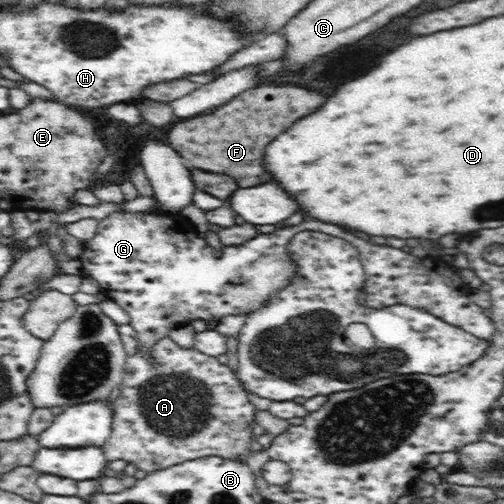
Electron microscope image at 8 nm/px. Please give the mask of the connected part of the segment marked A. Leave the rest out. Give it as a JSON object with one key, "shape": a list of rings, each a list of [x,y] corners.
{"shape":[[[118,325],[117,331],[125,350],[125,368],[123,369],[123,379],[119,386],[119,394],[113,402],[110,401],[113,413],[111,431],[109,437],[101,446],[102,450],[106,450],[104,455],[107,462],[122,458],[122,460],[134,462],[134,464],[138,464],[138,468],[142,468],[142,470],[152,473],[152,470],[157,471],[169,466],[174,466],[174,464],[180,464],[181,462],[204,457],[222,457],[230,460],[243,460],[248,456],[250,453],[250,430],[248,430],[248,422],[252,422],[252,418],[254,418],[254,416],[252,416],[252,414],[254,414],[254,406],[248,402],[246,392],[242,390],[240,382],[234,378],[234,374],[230,372],[230,368],[218,364],[216,357],[208,356],[195,347],[192,347],[191,349],[178,347],[169,337],[164,337],[156,343],[155,347],[151,350],[151,355],[144,355],[144,353],[138,349],[137,337],[132,325]]]}

